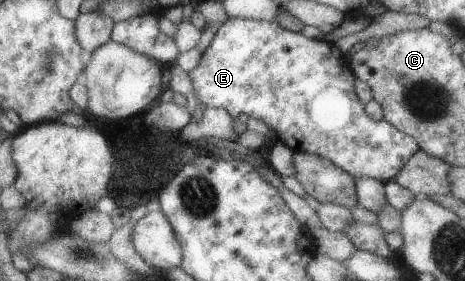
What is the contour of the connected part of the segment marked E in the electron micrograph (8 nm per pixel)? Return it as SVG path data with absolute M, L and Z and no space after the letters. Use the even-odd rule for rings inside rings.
M230 17L223 26L220 26L220 29L216 32L211 44L202 54L199 64L189 74L193 80L198 101L203 107L211 106L225 108L233 118L237 118L237 115L241 113L247 114L247 116L252 117L253 119L259 119L272 128L277 134L278 139L293 152L308 151L309 153L321 156L326 160L331 160L336 166L343 168L343 170L349 172L349 174L356 178L369 176L370 178L375 178L376 180L385 182L386 184L390 181L396 180L399 177L401 170L405 167L405 164L407 164L407 162L409 162L409 160L411 160L420 149L417 147L417 140L413 136L405 134L404 131L393 126L391 122L388 122L386 119L375 121L373 118L369 117L369 114L366 111L366 104L361 102L361 98L359 98L359 95L357 95L356 92L355 80L357 80L357 77L350 66L350 62L335 44L327 42L325 39L315 40L313 38L307 38L305 34L289 32L289 30L285 30L285 28L283 28L281 24L277 24L277 22L247 19L243 17Z

